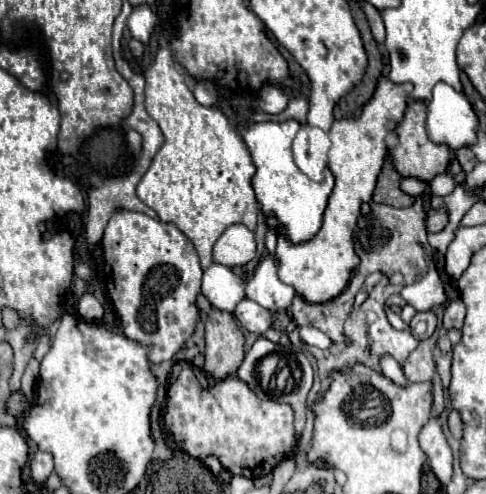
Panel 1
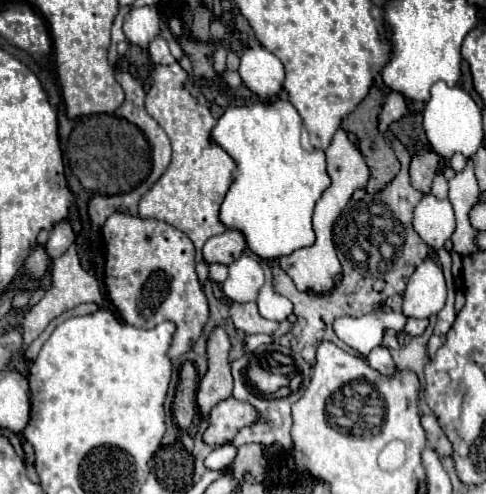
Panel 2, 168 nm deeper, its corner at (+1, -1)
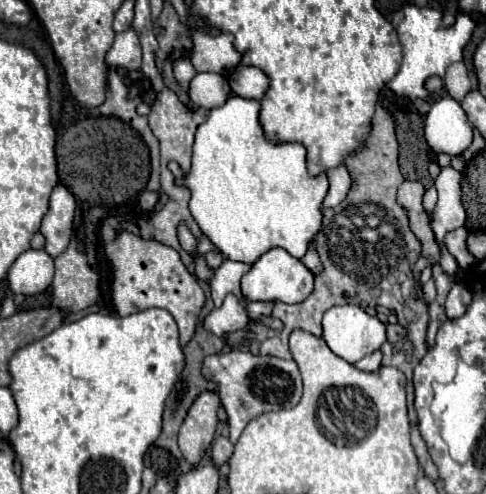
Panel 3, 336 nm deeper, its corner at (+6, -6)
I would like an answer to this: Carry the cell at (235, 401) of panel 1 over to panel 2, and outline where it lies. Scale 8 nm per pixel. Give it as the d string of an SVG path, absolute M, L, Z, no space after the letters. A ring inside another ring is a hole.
M227 398L219 402L209 416L209 428L203 434L207 444L227 444L243 428L251 426L257 418L257 412L251 404L237 398Z

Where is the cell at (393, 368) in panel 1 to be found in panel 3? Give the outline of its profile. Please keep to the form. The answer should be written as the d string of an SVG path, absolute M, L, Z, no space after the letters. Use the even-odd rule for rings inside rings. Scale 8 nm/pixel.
M374 351L374 353L366 355L364 359L360 359L360 361L356 363L356 367L358 367L360 371L378 371L380 365L382 365L382 351Z

